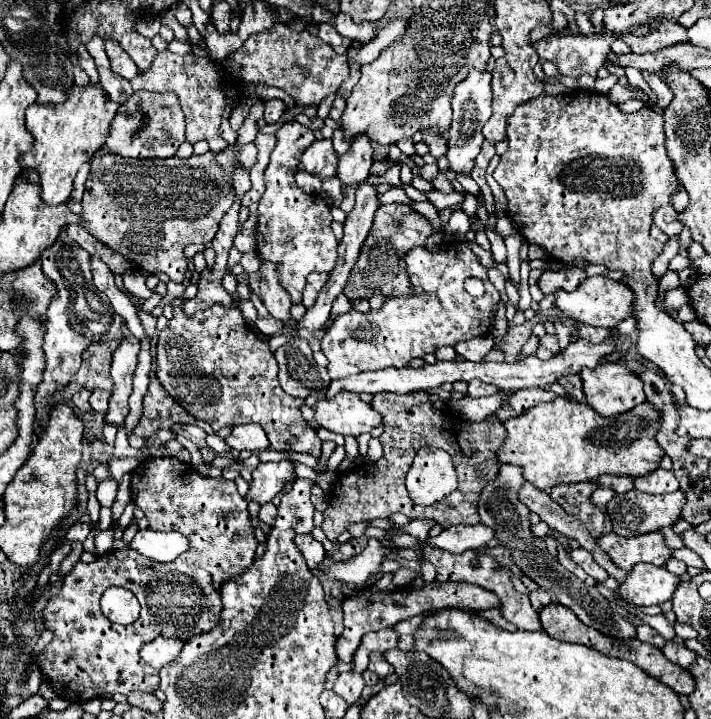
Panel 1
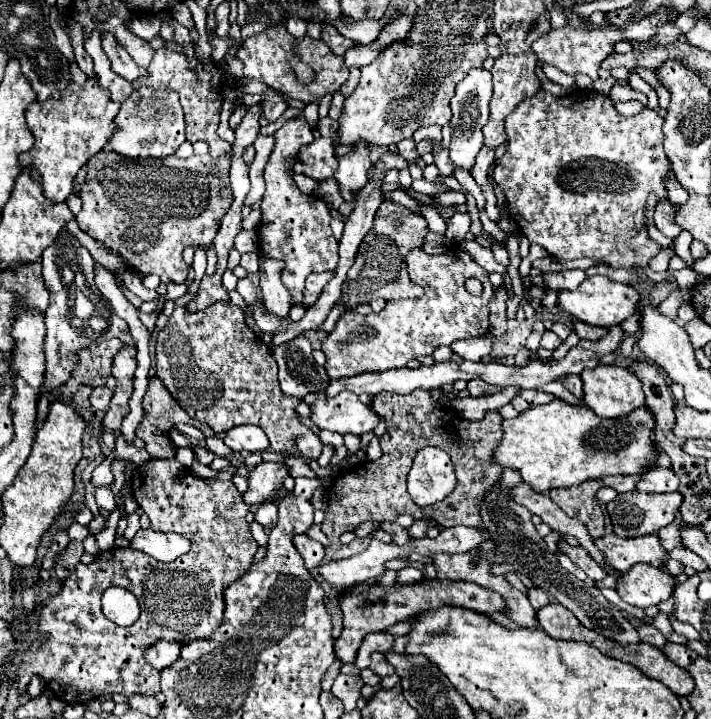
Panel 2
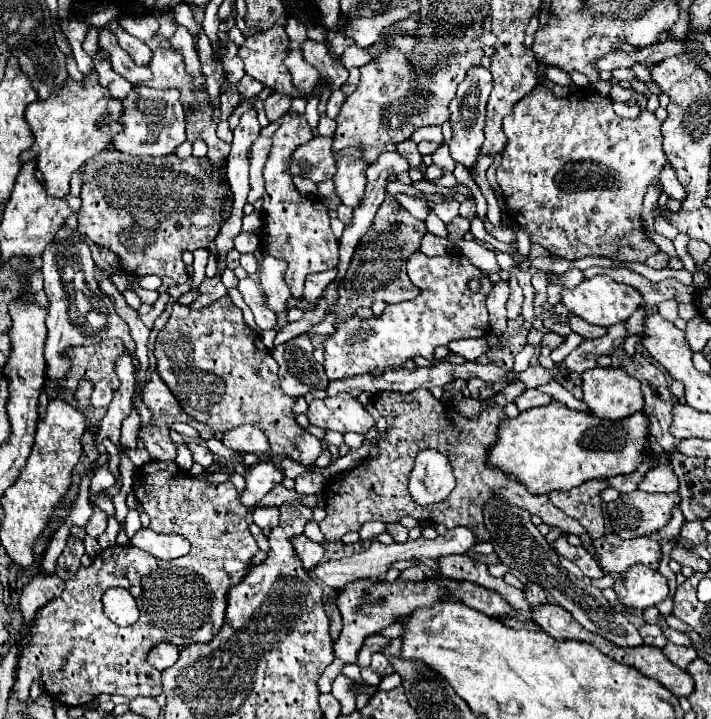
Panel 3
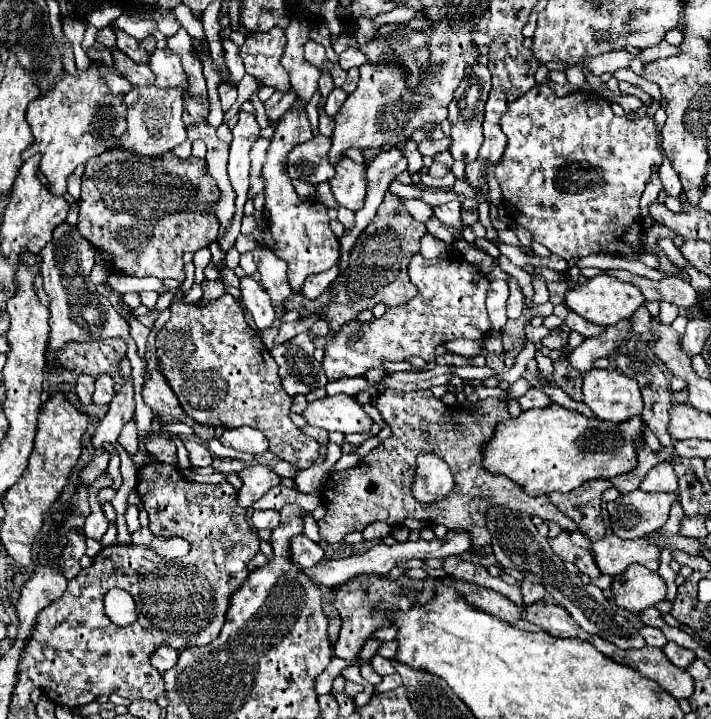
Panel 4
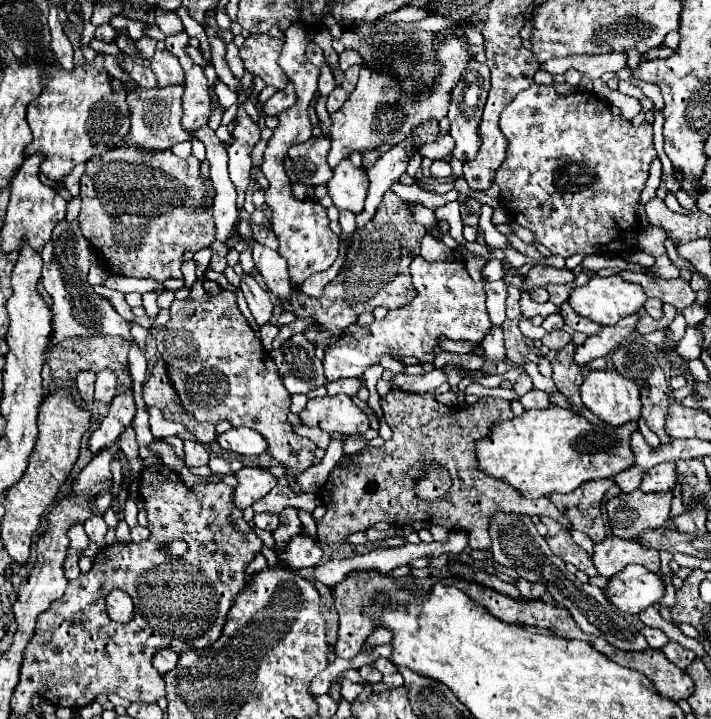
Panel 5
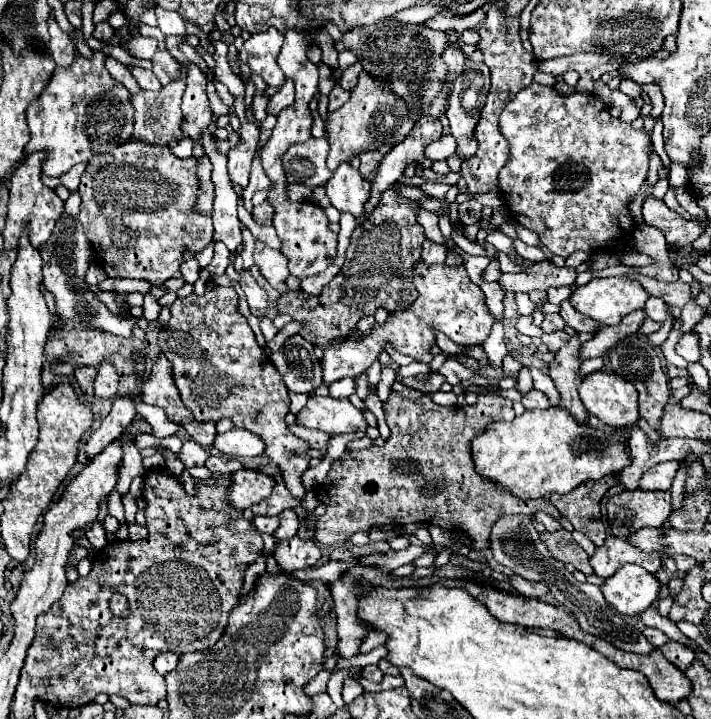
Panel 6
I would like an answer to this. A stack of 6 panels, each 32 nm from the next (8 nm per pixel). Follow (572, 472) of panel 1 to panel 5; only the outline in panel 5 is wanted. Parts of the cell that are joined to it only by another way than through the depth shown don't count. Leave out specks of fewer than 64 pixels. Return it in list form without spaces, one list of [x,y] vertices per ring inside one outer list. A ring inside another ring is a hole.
[[[552,404],[544,410],[526,410],[508,422],[496,422],[490,436],[476,444],[476,454],[480,470],[508,480],[526,498],[540,498],[550,492],[572,492],[588,480],[614,478],[634,466],[630,438],[636,430],[636,420],[626,426],[592,424],[584,416]]]

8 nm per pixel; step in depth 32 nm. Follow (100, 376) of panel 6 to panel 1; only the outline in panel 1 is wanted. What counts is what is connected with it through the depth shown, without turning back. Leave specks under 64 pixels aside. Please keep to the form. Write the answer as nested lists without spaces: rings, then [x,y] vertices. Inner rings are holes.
[[[94,390],[92,396],[90,396],[92,410],[106,414],[108,412],[108,398],[110,398],[110,392],[108,390]]]

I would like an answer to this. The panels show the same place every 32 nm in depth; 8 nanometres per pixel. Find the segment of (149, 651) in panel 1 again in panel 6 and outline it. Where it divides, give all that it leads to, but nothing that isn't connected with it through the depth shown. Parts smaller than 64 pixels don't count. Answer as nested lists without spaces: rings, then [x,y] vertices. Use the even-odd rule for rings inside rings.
[[[160,652],[160,654],[154,658],[154,668],[156,668],[162,676],[166,676],[168,672],[172,672],[172,670],[176,668],[176,664],[178,664],[178,656],[176,656],[174,652]]]

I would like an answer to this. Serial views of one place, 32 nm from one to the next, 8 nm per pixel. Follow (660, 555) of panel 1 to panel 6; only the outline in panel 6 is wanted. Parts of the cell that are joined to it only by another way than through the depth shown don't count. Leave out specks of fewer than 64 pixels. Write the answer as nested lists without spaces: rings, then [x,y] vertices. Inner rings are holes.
[[[608,536],[602,546],[596,546],[594,556],[590,558],[596,576],[602,578],[612,576],[616,568],[622,568],[630,562],[646,568],[652,574],[656,574],[662,566],[658,552],[644,552],[640,548],[634,548],[634,544],[628,544],[628,540],[620,540],[616,536]]]

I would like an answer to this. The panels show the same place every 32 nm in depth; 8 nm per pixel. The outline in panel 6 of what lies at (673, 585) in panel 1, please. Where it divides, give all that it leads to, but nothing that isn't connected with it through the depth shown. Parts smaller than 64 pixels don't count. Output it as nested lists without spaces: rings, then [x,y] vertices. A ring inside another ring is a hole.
[[[626,564],[600,588],[620,614],[636,616],[660,598],[660,580],[636,564]]]

